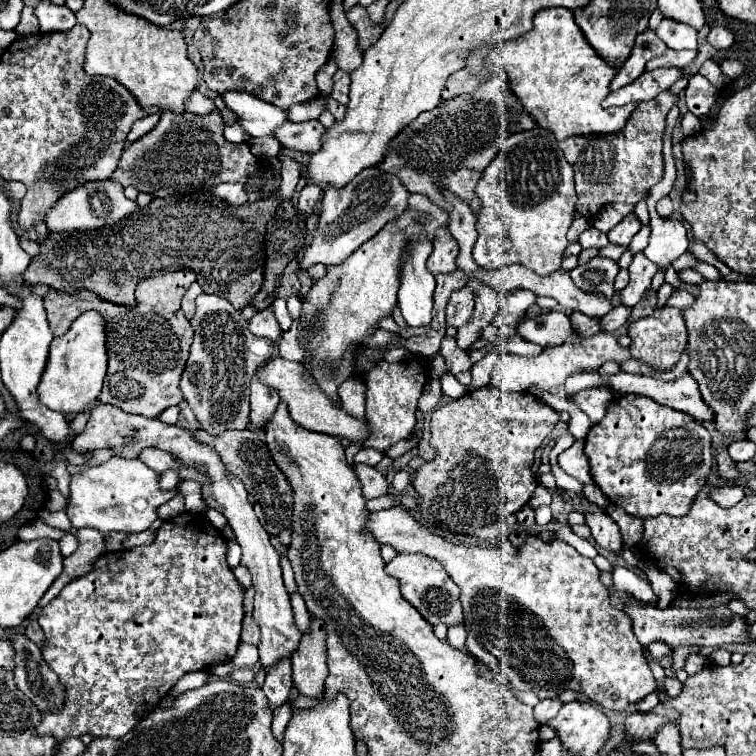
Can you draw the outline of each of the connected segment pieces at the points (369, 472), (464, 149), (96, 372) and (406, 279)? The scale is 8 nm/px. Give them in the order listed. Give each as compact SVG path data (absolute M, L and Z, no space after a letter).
M355 466L355 472L359 474L359 480L363 482L363 494L367 498L377 498L377 496L387 494L389 484L379 470L371 466Z
M495 76L471 94L459 94L455 98L443 100L433 110L419 114L417 120L413 120L391 140L383 162L377 164L381 170L395 174L409 192L429 196L435 204L439 204L443 210L451 214L449 232L459 242L457 268L467 276L473 276L481 270L471 258L471 250L477 242L477 218L465 200L461 200L453 192L447 192L439 182L447 174L453 174L461 168L483 172L485 166L495 158L495 150L505 138L533 128L537 128L537 122L513 94L507 78Z
M85 312L73 326L59 338L51 342L49 358L43 376L37 386L37 394L43 406L61 414L79 414L93 404L103 388L103 378L107 372L107 352L105 352L105 328L103 318L97 312Z
M417 242L403 258L399 308L409 326L425 326L432 321L435 276L425 268L431 250L431 242Z

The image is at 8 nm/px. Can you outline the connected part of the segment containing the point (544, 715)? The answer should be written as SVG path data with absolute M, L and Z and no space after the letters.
M559 698L555 700L541 700L537 706L535 706L535 718L539 724L547 724L551 718L557 716L557 712L561 710L563 702Z

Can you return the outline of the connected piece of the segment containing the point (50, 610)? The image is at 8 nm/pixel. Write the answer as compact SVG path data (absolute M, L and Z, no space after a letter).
M183 512L163 522L161 528L157 530L155 540L149 546L137 546L133 550L119 550L119 552L105 552L95 560L93 568L85 576L71 580L61 590L61 594L55 600L51 600L39 614L39 626L43 628L43 634L45 634L45 644L41 648L43 660L59 676L59 682L65 690L65 702L63 702L63 708L51 708L47 712L41 712L41 722L35 728L35 734L53 736L57 742L67 740L69 736L79 738L83 734L91 734L93 738L123 738L123 734L131 732L149 712L153 712L159 706L159 702L169 694L169 690L177 684L181 676L193 670L207 670L213 664L231 660L235 656L235 650L241 638L241 620L245 614L243 614L243 588L235 580L225 560L225 554L227 554L227 540L205 518L205 514Z

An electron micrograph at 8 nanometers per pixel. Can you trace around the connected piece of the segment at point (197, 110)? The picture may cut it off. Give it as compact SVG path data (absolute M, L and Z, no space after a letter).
M201 92L191 96L191 102L187 102L187 110L193 112L193 114L199 114L199 116L205 116L205 114L211 114L211 112L219 112L215 102L211 98L203 96Z

